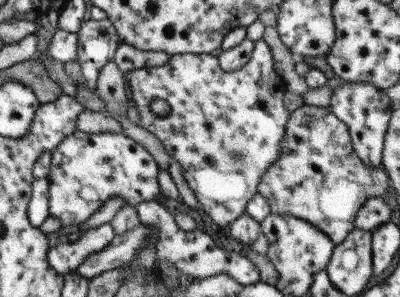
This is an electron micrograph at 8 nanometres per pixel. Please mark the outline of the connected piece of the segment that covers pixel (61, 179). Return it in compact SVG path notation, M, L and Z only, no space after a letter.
M77 129L74 134L63 138L64 140L57 146L52 153L49 183L49 214L59 218L63 226L78 226L89 219L93 213L97 212L101 205L108 198L121 196L125 204L137 206L143 201L153 201L161 194L159 187L159 165L149 154L149 151L132 138L125 134L112 134L103 132L103 134L87 134Z

